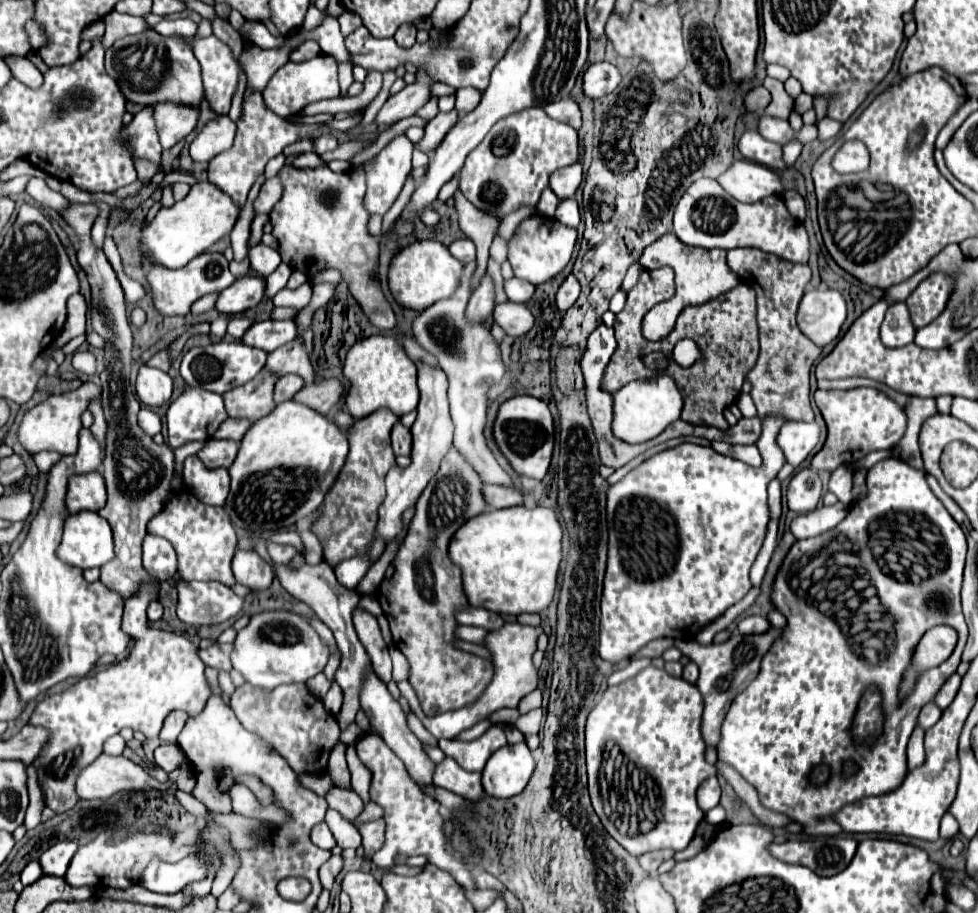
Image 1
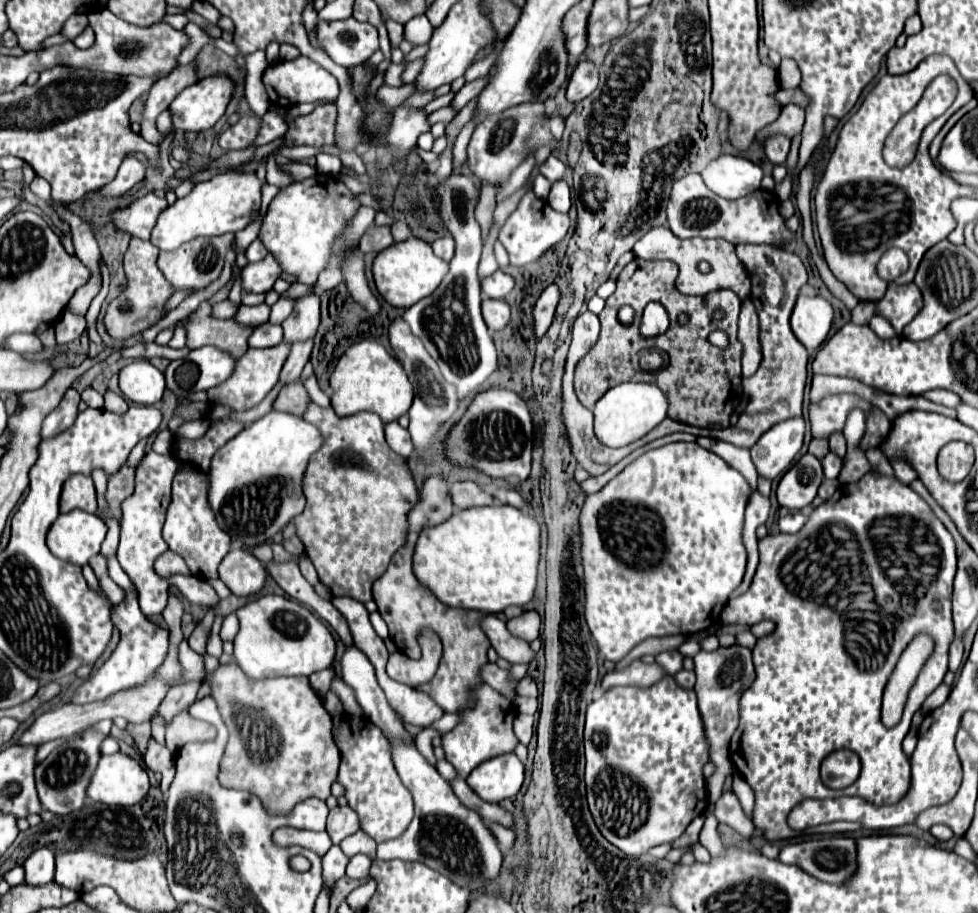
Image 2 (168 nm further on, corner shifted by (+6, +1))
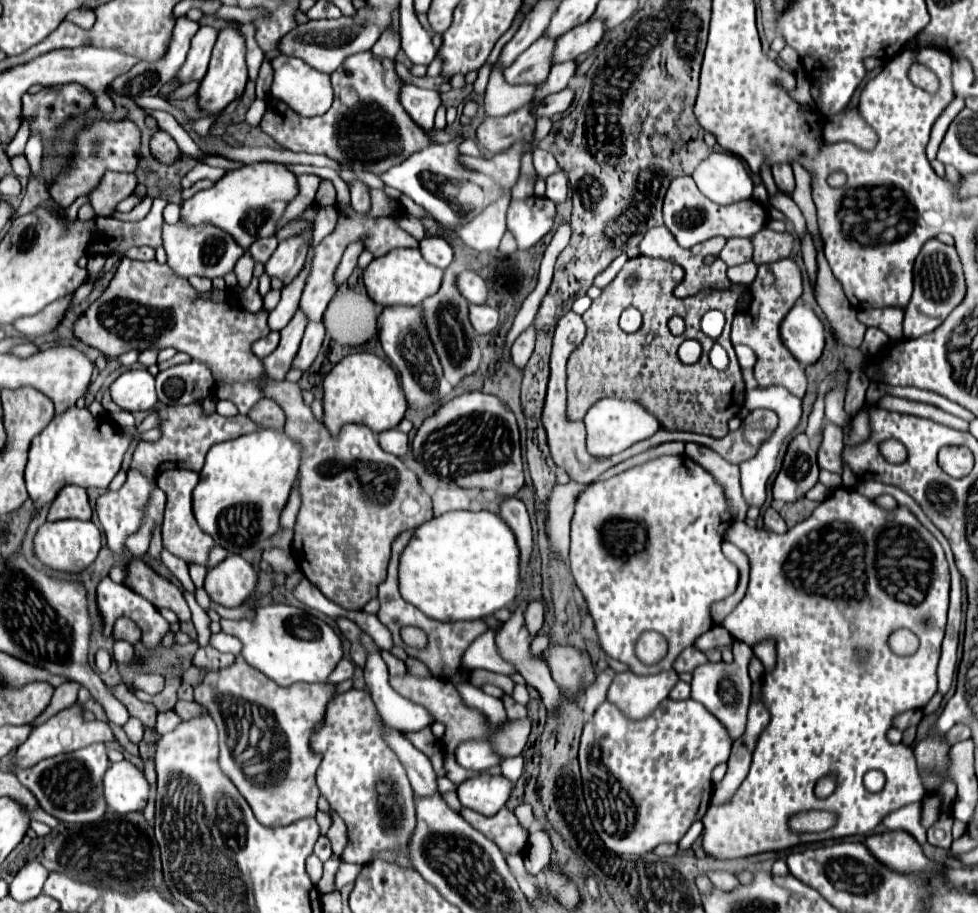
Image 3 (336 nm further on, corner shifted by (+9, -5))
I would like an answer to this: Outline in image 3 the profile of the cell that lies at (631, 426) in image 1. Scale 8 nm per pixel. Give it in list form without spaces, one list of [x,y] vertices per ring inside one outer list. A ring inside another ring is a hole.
[[[604,397],[600,401],[596,401],[590,411],[584,417],[586,423],[586,431],[588,431],[588,453],[594,457],[612,457],[624,449],[628,449],[630,445],[644,441],[648,437],[652,437],[658,429],[660,423],[654,415],[650,415],[650,411],[646,411],[638,401],[632,399],[618,399],[618,397]]]

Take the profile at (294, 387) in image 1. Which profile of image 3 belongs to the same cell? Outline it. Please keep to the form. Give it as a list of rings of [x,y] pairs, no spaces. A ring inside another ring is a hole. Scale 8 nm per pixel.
[[[308,323],[302,343],[300,343],[300,349],[292,361],[292,369],[306,371],[312,365],[312,361],[316,359],[322,341],[324,341],[324,325],[322,323]]]

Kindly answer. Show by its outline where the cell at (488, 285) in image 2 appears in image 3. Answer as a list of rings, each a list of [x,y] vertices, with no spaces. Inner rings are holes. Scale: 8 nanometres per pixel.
[[[462,271],[458,275],[456,285],[458,285],[460,293],[466,295],[466,299],[470,303],[476,303],[476,305],[486,303],[486,299],[488,299],[488,287],[486,287],[486,281],[478,273],[474,273],[474,271]]]

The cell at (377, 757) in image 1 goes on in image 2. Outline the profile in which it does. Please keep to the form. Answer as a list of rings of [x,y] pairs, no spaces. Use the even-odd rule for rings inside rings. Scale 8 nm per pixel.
[[[349,715],[343,717],[335,743],[341,751],[337,783],[345,789],[347,805],[359,815],[361,831],[365,831],[377,843],[399,837],[413,819],[413,797],[395,771],[391,745],[383,737],[381,729],[375,727],[367,717]]]

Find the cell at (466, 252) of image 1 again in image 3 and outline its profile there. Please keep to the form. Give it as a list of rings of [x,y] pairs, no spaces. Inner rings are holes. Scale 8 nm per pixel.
[[[428,237],[420,241],[420,251],[424,259],[440,269],[446,269],[454,261],[452,247],[442,237]]]

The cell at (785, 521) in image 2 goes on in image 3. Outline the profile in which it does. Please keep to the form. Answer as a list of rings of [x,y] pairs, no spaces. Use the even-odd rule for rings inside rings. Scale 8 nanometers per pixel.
[[[770,507],[770,509],[766,511],[766,515],[764,515],[764,525],[766,525],[766,529],[770,529],[770,531],[774,531],[774,533],[786,533],[786,531],[788,531],[784,519],[782,519],[772,507]]]

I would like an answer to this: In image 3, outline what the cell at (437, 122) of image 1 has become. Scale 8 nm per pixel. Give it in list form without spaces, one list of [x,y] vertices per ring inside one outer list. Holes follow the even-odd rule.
[[[538,1],[536,3],[536,7],[522,21],[516,35],[504,45],[500,59],[498,59],[498,69],[504,71],[504,67],[510,67],[510,63],[514,63],[514,59],[518,59],[518,55],[526,51],[526,47],[530,47],[530,43],[534,43],[536,39],[544,35],[550,23],[550,17],[556,11],[554,7],[558,7],[558,1]]]

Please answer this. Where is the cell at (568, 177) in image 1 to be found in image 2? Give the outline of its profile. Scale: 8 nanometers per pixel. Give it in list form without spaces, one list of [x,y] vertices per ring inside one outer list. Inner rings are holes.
[[[549,155],[547,161],[539,165],[539,171],[541,171],[549,181],[559,181],[559,179],[563,179],[565,169],[567,169],[565,163],[559,161],[555,155]]]

